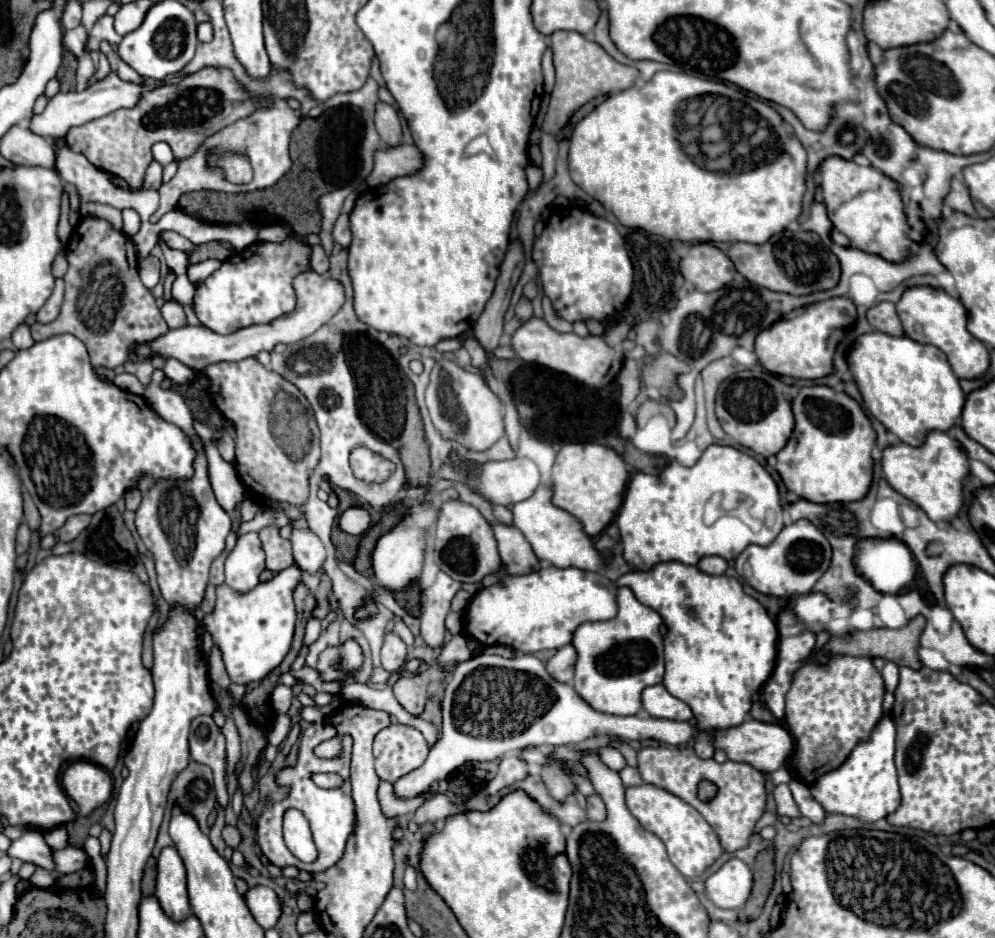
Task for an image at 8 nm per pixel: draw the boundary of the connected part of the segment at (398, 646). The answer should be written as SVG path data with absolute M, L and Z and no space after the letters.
M386 633L384 635L384 645L382 645L382 667L386 671L398 671L404 661L406 661L406 653L408 653L408 647L406 643L394 633Z

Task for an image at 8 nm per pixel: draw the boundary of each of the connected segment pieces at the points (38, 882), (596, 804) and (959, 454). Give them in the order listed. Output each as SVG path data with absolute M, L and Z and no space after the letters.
M36 869L36 873L32 875L32 879L30 879L30 883L34 885L34 887L42 887L42 889L48 889L52 883L54 883L54 879L50 877L50 873L46 871L46 869Z
M598 795L588 799L586 815L588 815L590 821L604 821L606 819L606 805L604 805L604 801Z
M930 431L920 447L906 443L886 445L882 455L882 471L888 485L916 503L932 521L950 521L962 507L962 481L968 475L968 459L956 439L944 431Z

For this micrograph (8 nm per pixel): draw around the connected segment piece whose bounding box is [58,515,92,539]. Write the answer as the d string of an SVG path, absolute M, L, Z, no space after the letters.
M76 515L76 517L68 519L68 523L58 531L58 537L60 539L74 539L90 521L92 521L90 515Z

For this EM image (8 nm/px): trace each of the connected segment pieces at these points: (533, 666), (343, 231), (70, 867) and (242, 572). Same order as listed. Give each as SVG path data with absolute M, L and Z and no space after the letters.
M478 653L472 659L460 663L454 671L450 681L444 689L442 699L442 731L436 745L430 749L428 759L422 767L416 771L410 771L404 775L404 779L398 779L394 783L394 793L398 797L414 797L422 791L426 791L434 781L446 779L452 771L460 769L466 761L494 761L506 753L516 753L530 747L540 745L570 745L580 743L584 739L596 737L596 735L608 735L616 737L620 741L648 741L654 739L658 743L668 745L684 745L692 737L696 737L700 729L696 725L690 725L686 721L668 721L668 719L656 719L656 717L610 717L606 713L598 713L588 705L582 705L582 699L578 699L576 691L572 687L562 687L562 683L554 681L540 659L534 655L518 655L518 657L500 657L500 655L488 655Z
M340 215L336 225L334 225L334 231L332 231L332 237L334 237L334 243L338 243L342 249L346 249L350 245L350 227L348 227L348 215Z
M66 847L60 851L54 851L54 859L56 859L56 871L60 873L76 873L90 865L88 853L80 847Z
M246 533L238 537L236 547L226 559L226 585L236 593L248 593L260 583L260 573L264 571L264 551L260 547L260 539L256 533Z

